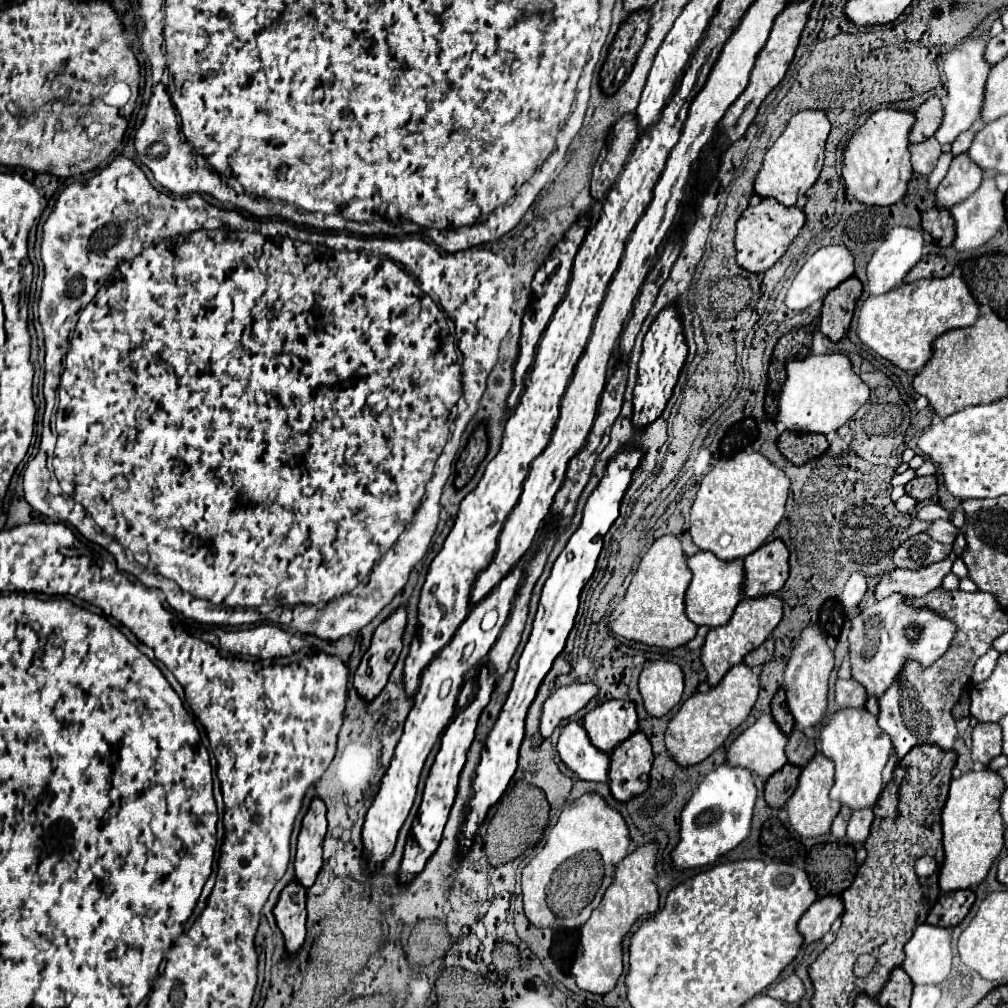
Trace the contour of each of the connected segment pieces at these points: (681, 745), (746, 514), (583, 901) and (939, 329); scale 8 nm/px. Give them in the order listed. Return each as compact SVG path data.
M744 663L732 667L728 675L712 687L708 693L694 693L686 699L680 711L668 721L668 729L664 735L666 749L670 757L680 765L698 765L702 763L712 751L716 751L726 737L748 717L752 705L758 699L758 675Z
M742 451L732 459L720 461L702 479L696 501L690 509L690 535L694 545L702 551L714 553L722 561L748 557L780 523L788 499L788 487L790 481L784 471L756 451Z
M586 793L566 805L542 851L522 871L524 915L530 925L540 929L582 927L610 887L616 865L626 857L628 847L626 821L598 793Z
M952 273L944 279L922 279L922 281L914 281L914 283L896 287L894 291L888 291L884 295L868 297L860 309L856 333L858 333L858 339L866 347L870 347L876 355L880 355L882 359L888 359L892 365L900 367L902 371L918 373L926 365L926 361L930 359L932 341L936 337L940 337L942 333L946 333L950 329L970 327L976 319L978 319L978 305L974 301L968 285L960 277L960 273Z

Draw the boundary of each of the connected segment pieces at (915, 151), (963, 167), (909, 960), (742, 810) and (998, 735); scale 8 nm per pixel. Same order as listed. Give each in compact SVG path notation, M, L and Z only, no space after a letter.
M926 139L924 143L910 145L908 151L910 151L912 169L918 175L928 175L934 169L934 165L938 163L938 157L942 153L940 143L936 139Z
M962 153L952 159L952 165L948 169L948 175L942 179L942 183L936 187L936 207L938 209L950 209L962 199L970 197L982 181L982 169L972 163L968 153Z
M928 923L918 925L912 939L906 943L904 953L906 953L906 959L902 963L902 969L908 973L914 985L940 985L948 977L948 965L952 961L950 929L934 927Z
M728 763L720 765L718 769L710 771L706 779L698 785L686 807L682 809L680 815L680 841L672 849L670 859L672 859L672 869L676 871L686 871L686 869L698 869L704 865L712 865L720 855L728 853L736 845L740 845L748 835L750 835L750 821L752 821L752 811L756 803L756 787L752 781L752 773L742 767L730 767Z
M978 723L972 731L972 761L988 765L1002 753L1002 729L998 723Z

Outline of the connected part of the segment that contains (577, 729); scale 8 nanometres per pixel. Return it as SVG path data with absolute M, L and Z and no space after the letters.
M570 721L558 737L556 751L562 759L562 763L578 775L582 781L608 781L608 767L610 767L610 757L596 749L584 727L580 723Z

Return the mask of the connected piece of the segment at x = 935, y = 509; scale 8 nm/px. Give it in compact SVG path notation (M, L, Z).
M928 503L928 505L924 505L924 507L916 513L916 519L914 519L914 521L934 521L934 519L938 519L938 517L948 519L948 517L950 517L950 511L942 509L940 505Z

